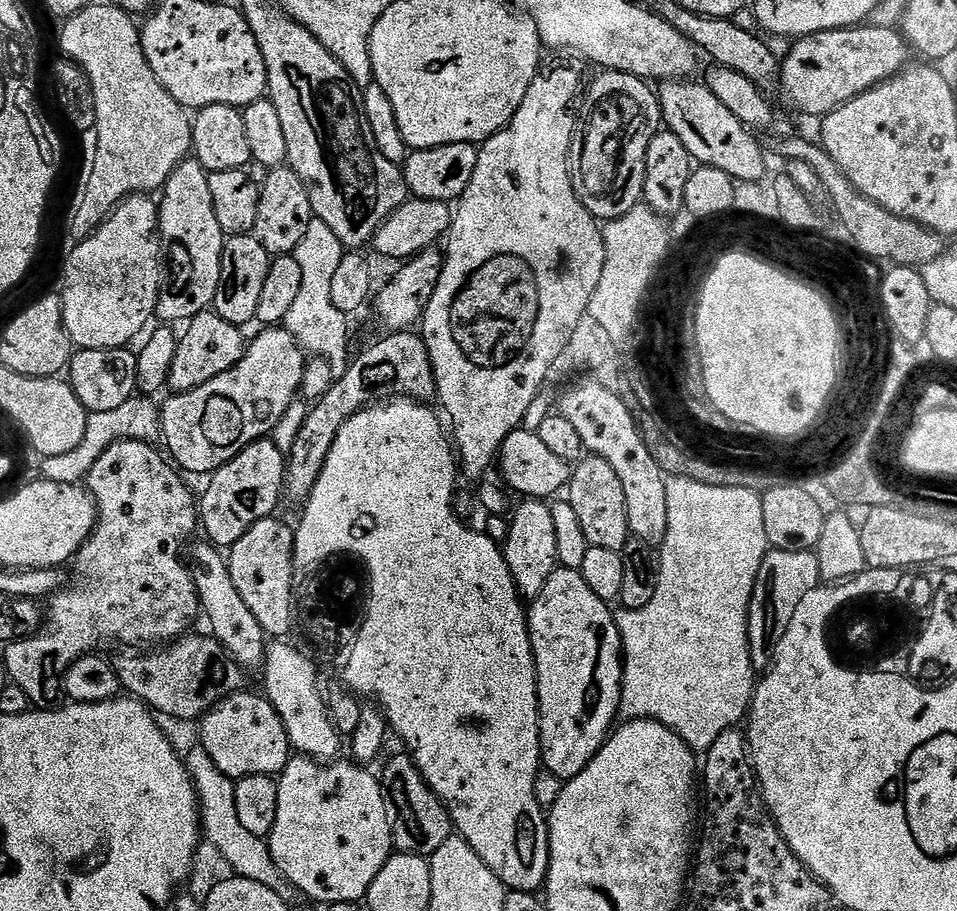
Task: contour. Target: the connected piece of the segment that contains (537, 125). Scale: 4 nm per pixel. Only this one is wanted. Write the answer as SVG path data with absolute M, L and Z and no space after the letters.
M552 54L552 57L550 57L549 60L547 57L547 59L541 63L539 70L537 70L534 74L534 82L530 86L530 90L526 90L526 98L522 98L522 106L518 106L518 114L514 114L514 118L504 129L502 129L501 132L494 134L489 140L486 140L483 144L479 145L478 166L474 166L474 178L470 178L470 186L466 186L466 190L460 195L459 201L455 205L452 213L452 225L450 225L448 228L448 234L446 237L446 245L448 244L448 248L446 247L446 251L444 252L444 269L438 278L438 286L434 290L434 298L430 298L430 302L426 306L426 310L424 311L424 315L422 317L422 335L424 337L424 345L426 346L426 350L430 354L432 373L436 379L436 390L434 396L437 401L440 399L440 404L442 407L444 407L445 413L443 412L443 415L446 417L446 420L446 415L448 415L449 421L447 420L447 423L450 425L450 436L454 441L455 451L458 453L458 468L462 473L463 479L465 476L465 478L468 480L476 480L475 482L483 481L486 476L484 475L484 471L486 471L491 464L493 467L493 465L497 463L502 442L506 442L508 435L511 434L516 428L521 427L523 418L526 416L526 410L528 410L530 407L530 402L534 401L536 397L541 395L542 390L540 390L540 387L547 382L548 375L553 375L556 361L558 361L558 358L562 354L563 350L566 349L566 344L569 342L574 329L577 327L577 323L581 321L583 315L588 314L590 298L593 297L594 290L597 289L598 282L601 281L602 268L605 265L606 257L606 246L603 244L603 234L601 232L602 228L596 217L591 216L591 214L588 213L586 206L582 206L582 202L578 198L578 194L572 185L572 175L568 172L568 156L570 154L570 146L572 145L572 135L576 129L577 117L577 113L573 111L573 109L577 107L578 101L582 96L582 89L586 84L586 79L584 80L584 67L586 67L585 61L575 54Z

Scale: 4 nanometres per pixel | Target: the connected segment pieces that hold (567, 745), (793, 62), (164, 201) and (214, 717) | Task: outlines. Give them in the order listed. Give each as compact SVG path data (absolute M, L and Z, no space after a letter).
M557 567L556 572L550 574L550 582L542 586L542 594L535 596L527 609L540 703L540 759L543 767L561 782L570 781L586 770L618 720L624 665L620 631L613 609L608 608L611 607L586 586L586 578L582 578L579 570Z
M839 28L799 37L793 44L783 53L778 89L790 107L817 118L830 115L841 104L898 75L910 60L910 45L896 28Z
M211 104L199 109L192 120L191 155L194 158L179 164L174 174L170 174L170 178L164 183L164 197L159 197L158 200L159 234L170 265L170 279L161 291L156 307L156 316L161 321L191 322L198 314L209 311L215 305L226 237L214 214L214 198L210 198L208 174L218 170L247 169L253 163L246 139L246 126L242 126L243 117L241 109L221 104Z
M241 690L215 704L199 721L199 745L214 760L218 770L238 781L247 776L271 776L283 773L290 759L286 726L263 695Z

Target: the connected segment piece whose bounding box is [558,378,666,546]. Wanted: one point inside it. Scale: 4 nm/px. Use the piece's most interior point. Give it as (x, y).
(608, 429)

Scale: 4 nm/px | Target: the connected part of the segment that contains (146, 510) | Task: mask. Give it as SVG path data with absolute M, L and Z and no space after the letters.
M116 441L105 450L102 456L94 462L93 468L89 470L86 477L86 487L88 491L91 492L93 500L96 502L97 518L96 525L93 526L92 532L88 535L87 542L78 549L70 564L70 568L73 568L73 570L76 571L77 580L74 581L73 584L71 581L71 583L61 588L55 596L47 601L48 608L52 611L52 629L50 629L49 632L41 631L39 634L17 638L11 641L2 652L2 658L6 662L9 681L18 686L22 686L22 690L26 690L28 699L33 705L55 705L57 701L59 701L56 699L61 699L62 696L66 670L74 662L78 662L78 658L95 653L97 649L99 649L96 648L99 644L112 644L117 640L118 643L124 644L120 646L127 646L132 650L140 650L145 646L163 646L173 640L178 640L181 636L185 635L185 633L191 629L188 627L195 622L196 616L198 620L198 617L201 615L202 609L200 606L200 599L196 593L196 587L194 586L194 578L192 577L189 565L186 563L185 557L182 555L186 545L193 539L193 537L191 538L192 531L197 531L198 528L198 496L197 493L194 494L188 489L187 482L183 480L185 477L169 463L165 453L161 451L161 449L160 452L156 449L156 446L153 446L146 441Z

